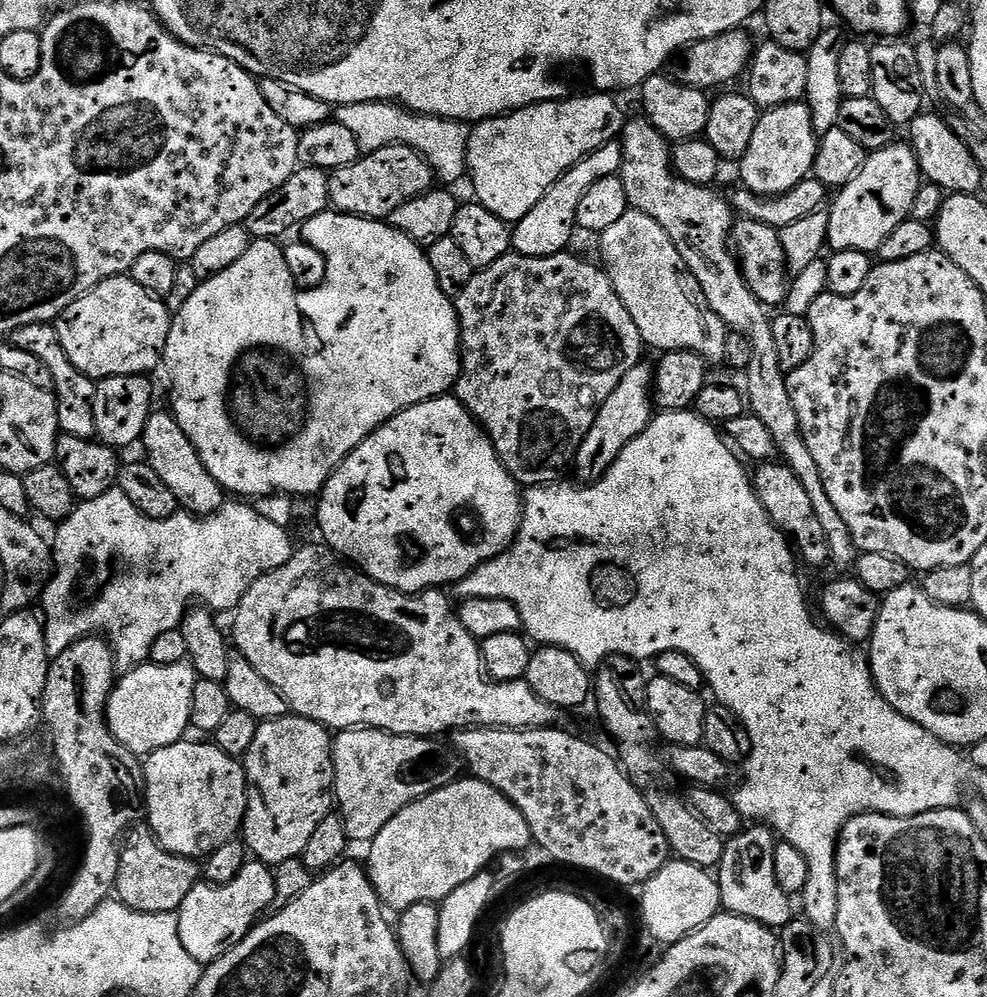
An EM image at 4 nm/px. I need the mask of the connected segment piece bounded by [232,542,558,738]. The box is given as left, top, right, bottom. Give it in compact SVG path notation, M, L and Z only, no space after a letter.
M317 542L308 544L305 548L297 547L292 557L278 570L268 572L258 582L250 586L248 593L240 599L240 604L234 610L236 621L232 624L232 632L236 635L236 644L242 655L248 659L248 664L267 682L275 688L285 700L295 715L316 720L330 730L351 730L353 728L380 728L384 732L393 732L395 736L418 736L421 738L436 738L439 732L455 733L465 728L546 728L557 723L558 709L553 704L547 704L535 690L529 686L527 679L501 680L491 679L484 667L481 645L476 637L471 636L462 626L459 615L448 605L445 593L440 590L429 590L419 594L395 592L392 588L371 580L363 572L357 570L351 563L345 562L327 544Z

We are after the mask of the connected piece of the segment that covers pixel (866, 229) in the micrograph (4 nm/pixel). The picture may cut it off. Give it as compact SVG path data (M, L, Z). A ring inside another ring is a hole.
M893 142L875 149L862 170L835 193L828 212L827 247L832 252L875 253L898 230L902 221L913 215L916 195L922 185L922 171L916 151L907 143Z

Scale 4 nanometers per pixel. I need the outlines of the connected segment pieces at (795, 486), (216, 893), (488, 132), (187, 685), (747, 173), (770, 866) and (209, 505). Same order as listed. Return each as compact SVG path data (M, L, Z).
M764 462L760 468L754 472L754 487L756 495L764 504L764 509L777 528L784 533L785 537L796 539L795 547L804 555L804 560L808 564L824 564L828 560L828 544L824 541L824 524L816 517L816 508L812 505L812 500L808 497L808 492L804 489L804 484L795 476L788 472L788 468L781 462Z
M259 862L245 864L238 878L225 884L196 884L194 890L186 894L186 902L182 902L178 909L178 934L182 938L182 946L186 946L186 954L190 954L190 958L202 966L213 964L244 941L269 911L267 908L276 903L273 869Z
M592 94L596 96L576 96L573 100L569 98L561 98L559 100L547 100L541 104L532 104L528 108L519 108L517 112L510 112L506 116L496 116L493 120L482 120L479 121L471 129L468 137L468 171L467 175L472 176L472 188L476 191L475 199L482 205L486 210L490 210L497 216L498 219L505 222L515 222L526 218L526 214L530 214L530 210L534 210L534 206L538 206L538 202L544 197L545 194L550 190L550 186L554 186L554 182L558 182L560 177L565 172L569 172L573 166L578 163L582 158L589 156L591 152L597 152L599 148L604 147L605 144L613 143L623 133L624 125L626 123L626 116L620 113L618 105L612 101L613 97L608 94Z
M141 663L125 671L113 687L106 709L113 721L120 720L118 739L133 757L147 758L153 752L185 739L192 722L196 669L191 663L154 664Z
M807 103L767 109L754 130L754 138L750 138L746 154L738 161L739 183L759 196L781 196L813 175L817 147L818 134L812 125L812 112Z
M748 826L724 845L724 853L718 865L718 881L721 888L723 911L745 916L773 930L786 927L794 919L793 897L778 886L778 874L774 874L774 854L777 841L768 826Z
M153 411L142 437L142 448L148 451L146 463L158 474L158 478L174 494L177 505L185 513L212 516L226 502L224 487L217 482L202 462L190 438L182 430L171 411Z

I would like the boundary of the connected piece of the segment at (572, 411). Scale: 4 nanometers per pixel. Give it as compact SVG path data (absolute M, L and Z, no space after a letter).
M565 250L553 256L542 258L530 258L529 256L517 256L509 254L498 258L489 268L481 268L473 271L472 277L463 281L464 289L460 297L455 297L456 314L460 317L460 339L462 341L462 367L460 377L456 380L454 395L473 416L476 423L488 433L489 440L496 447L496 453L500 455L500 461L506 466L506 470L516 483L521 486L539 486L541 484L555 484L561 479L564 471L571 469L576 463L576 455L590 430L596 421L596 411L603 406L606 398L614 394L618 382L630 374L635 364L641 363L646 345L642 334L638 334L638 326L634 326L634 318L630 318L630 310L618 298L614 290L611 278L599 263L591 264L580 256L571 256L571 251Z

